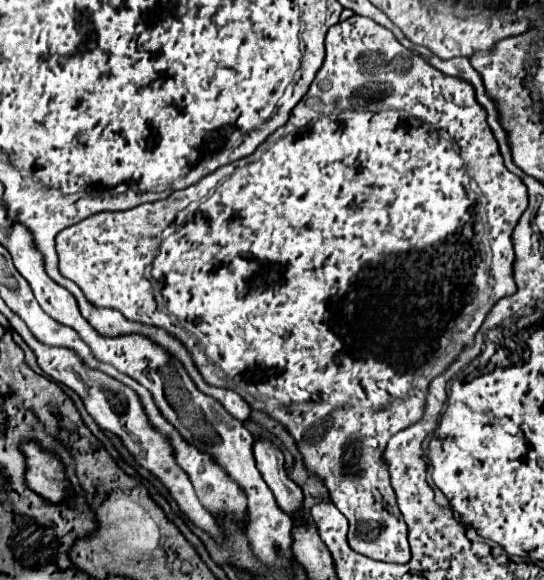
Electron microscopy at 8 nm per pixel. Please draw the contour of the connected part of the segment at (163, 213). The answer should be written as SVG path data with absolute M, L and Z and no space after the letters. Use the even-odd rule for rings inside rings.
M352 16L348 20L338 22L332 26L326 34L326 60L322 68L318 70L310 92L294 106L290 112L288 122L278 128L270 138L256 150L254 154L240 158L232 164L226 164L218 168L214 174L206 176L202 182L188 186L184 190L172 192L166 200L158 200L152 204L140 204L136 208L130 208L126 212L100 212L94 216L88 216L86 220L68 226L64 232L56 236L56 252L58 252L58 270L64 278L70 278L78 288L88 296L88 302L102 308L120 310L124 318L132 318L132 322L144 322L150 326L160 326L168 330L176 340L180 340L186 350L192 354L192 360L196 362L196 368L200 368L202 378L220 388L228 388L238 392L252 410L260 410L268 414L270 418L278 420L296 440L298 452L304 456L304 466L308 472L316 474L324 486L330 492L330 500L336 504L336 508L348 518L350 530L348 530L348 544L354 552L368 556L372 560L382 562L396 562L404 564L410 560L410 548L408 548L408 528L406 522L398 510L396 496L390 484L388 464L384 460L384 450L388 440L398 434L400 430L408 428L416 420L422 418L426 408L426 394L428 384L444 374L448 366L458 358L458 354L472 346L474 334L484 324L486 316L490 314L492 306L480 306L480 296L488 294L492 290L492 274L484 270L486 260L486 248L488 242L458 242L458 231L460 224L468 226L468 222L474 222L474 204L478 196L472 192L474 178L486 196L486 212L488 212L488 226L490 226L490 270L500 270L504 262L508 262L508 270L512 270L512 230L516 228L516 222L520 220L520 214L528 208L528 190L524 182L520 182L518 176L508 172L504 166L498 142L486 122L486 110L478 104L476 92L472 90L470 82L464 82L464 78L452 78L446 74L440 74L434 66L430 66L422 56L416 52L404 48L396 36L380 26L378 22L372 22L364 16ZM322 102L338 104L338 102L356 102L356 106L346 106L344 110L336 110L336 114L330 114L334 108L324 108ZM196 200L200 200L198 210L188 214L188 220L180 224L170 236L166 236L162 242L162 232L172 226L182 210L188 210ZM152 266L150 278L144 278L144 268Z

